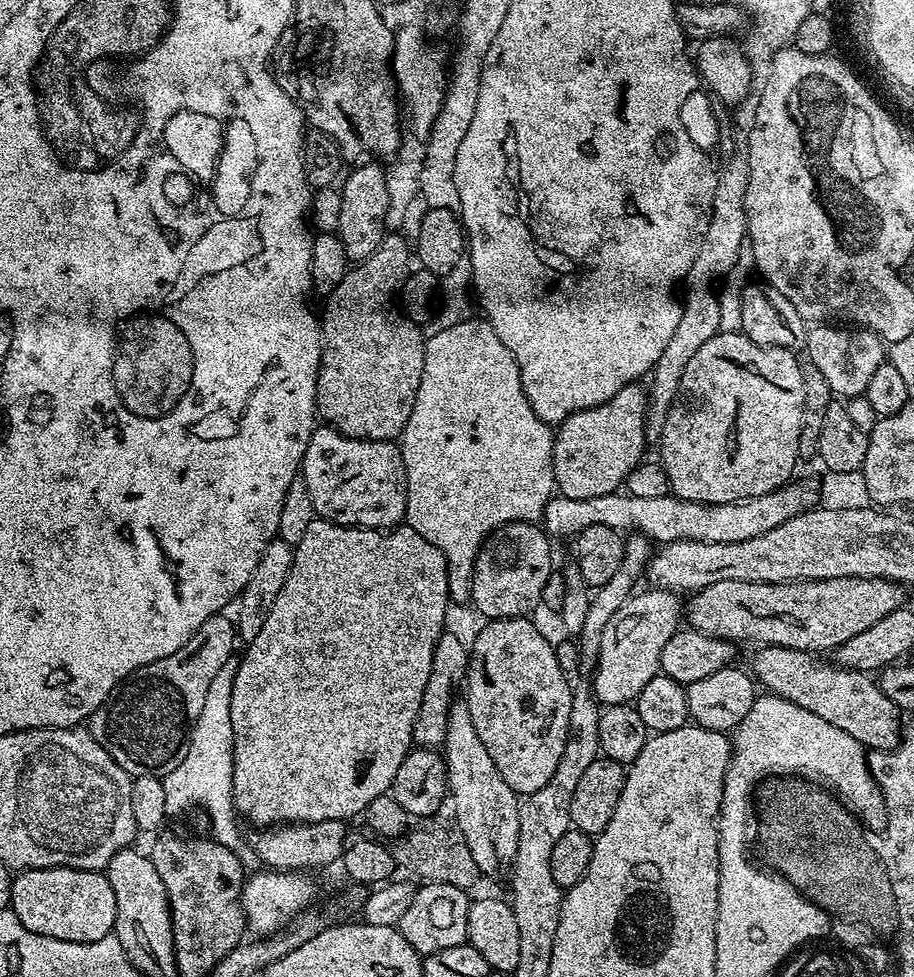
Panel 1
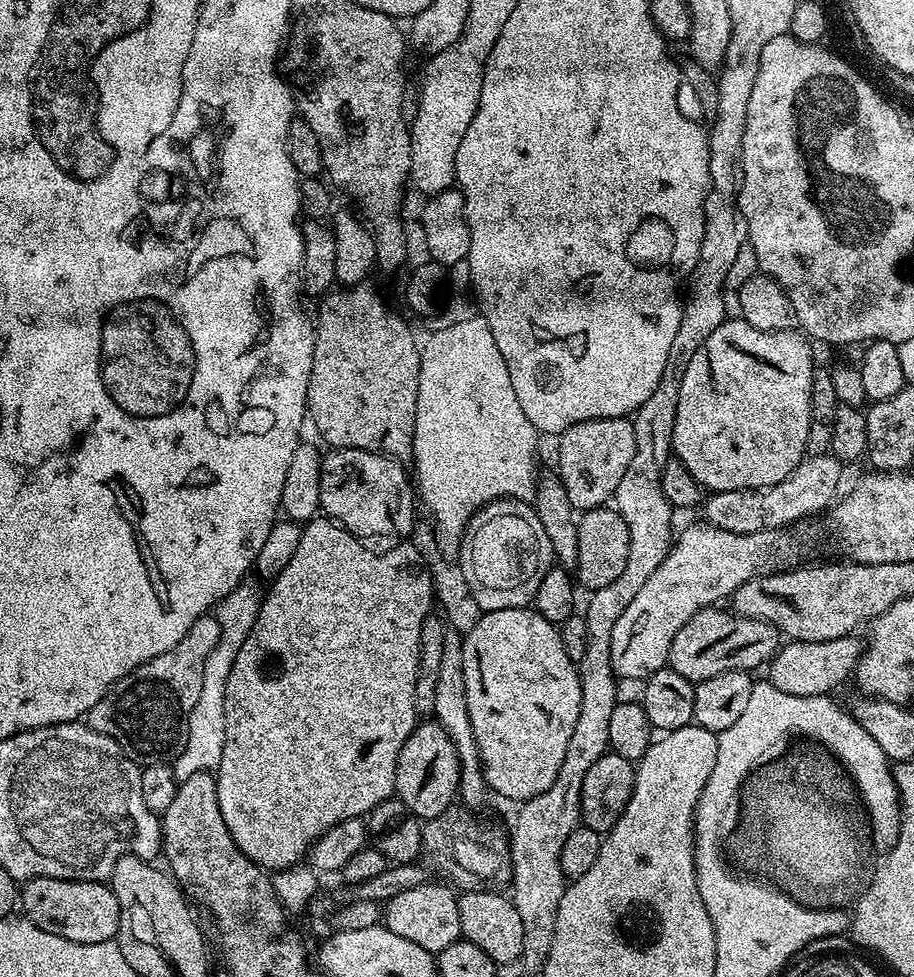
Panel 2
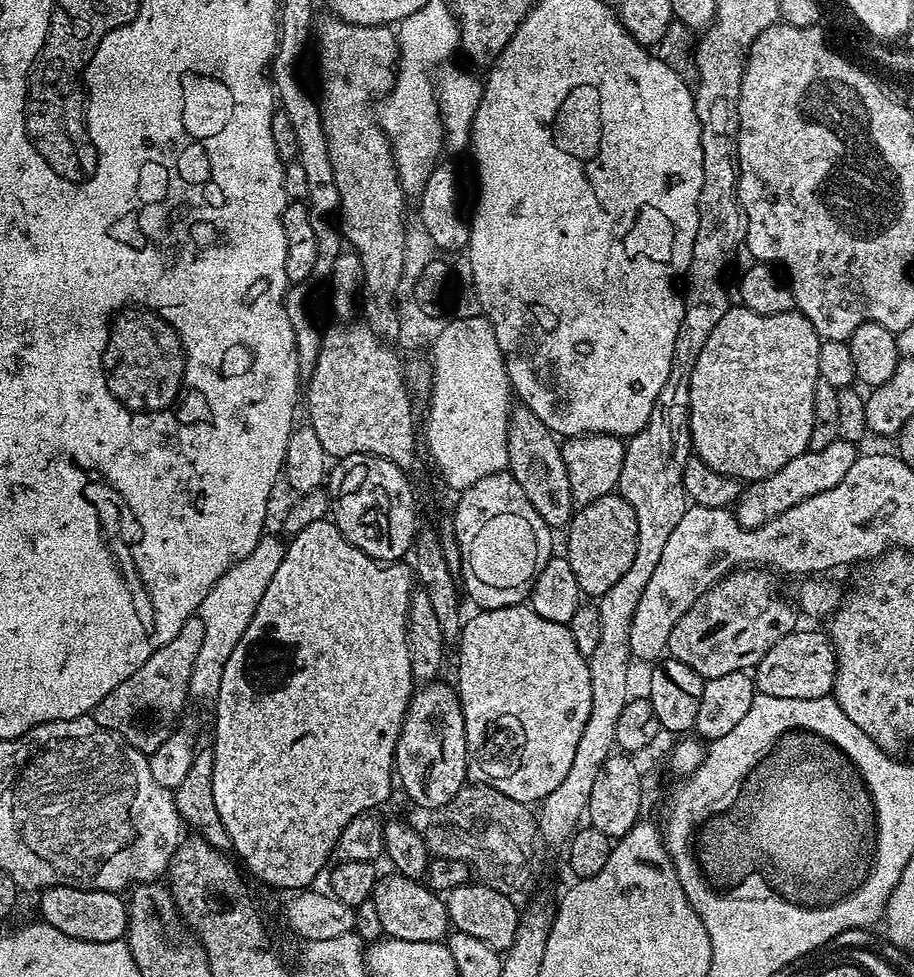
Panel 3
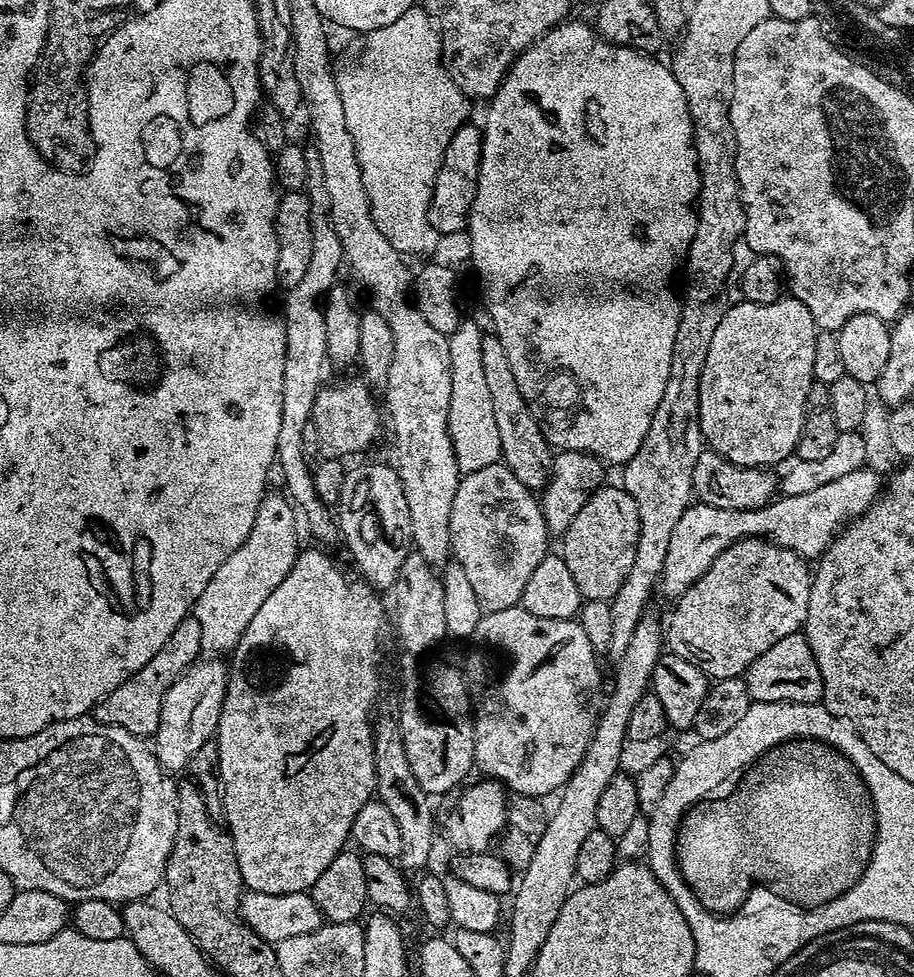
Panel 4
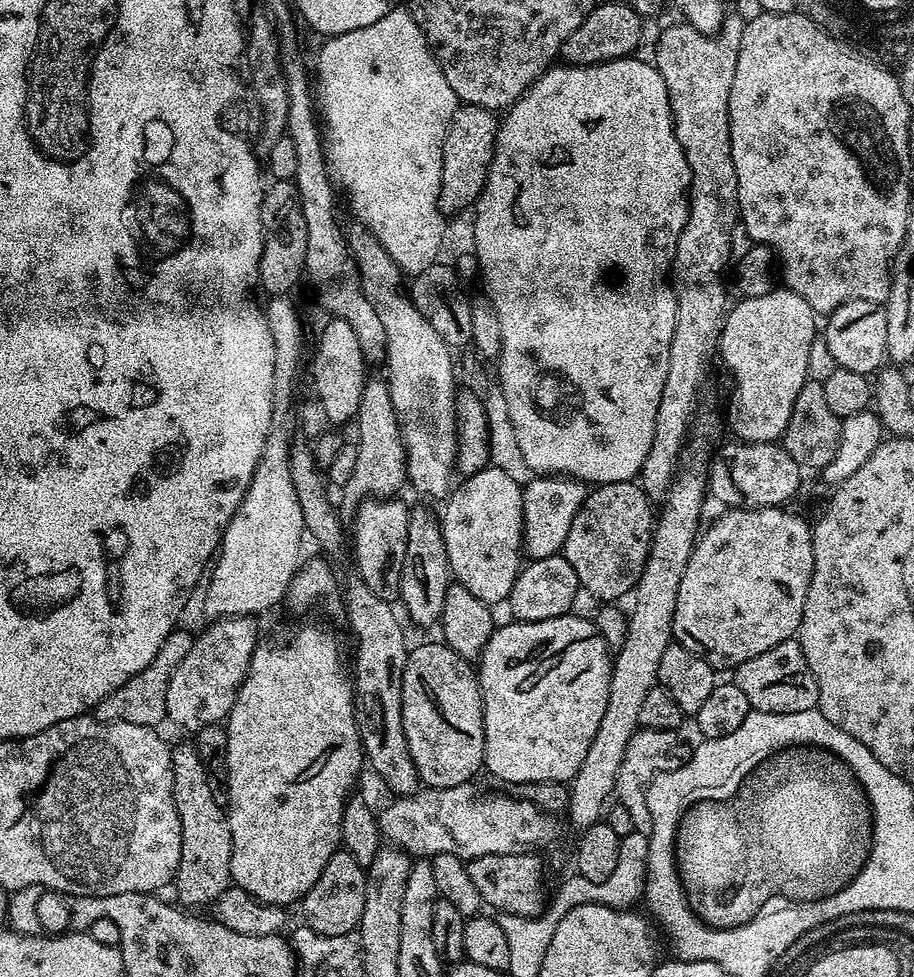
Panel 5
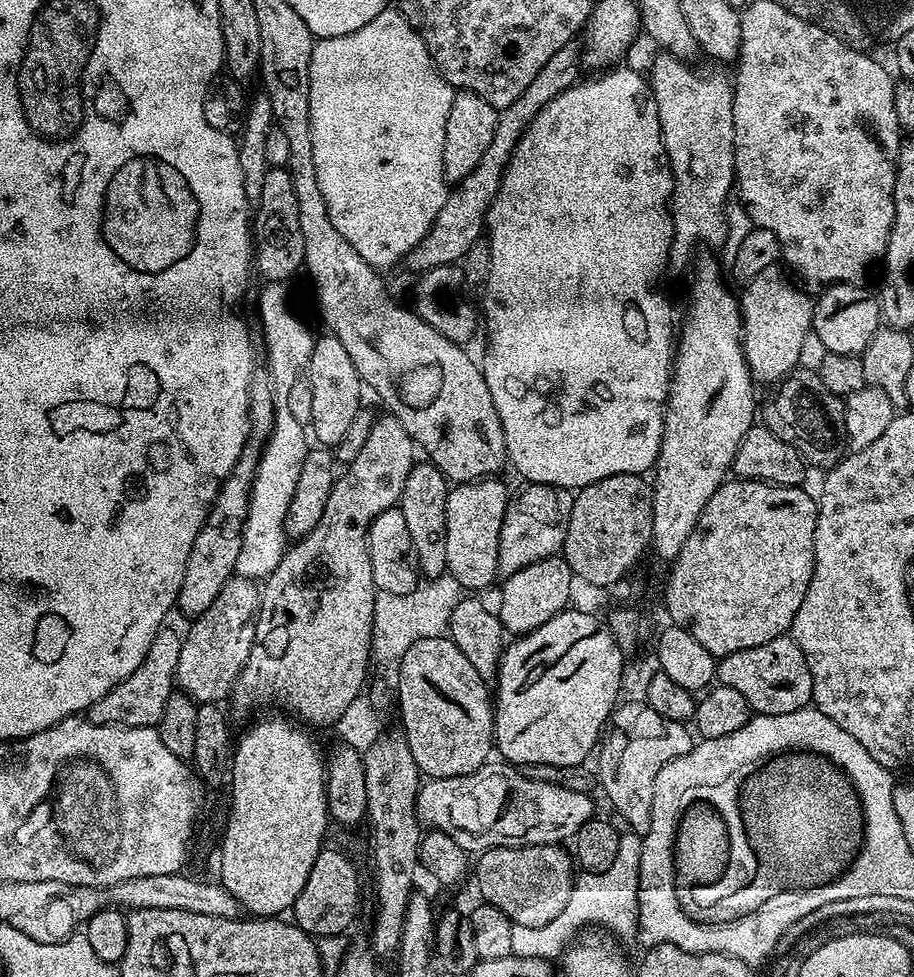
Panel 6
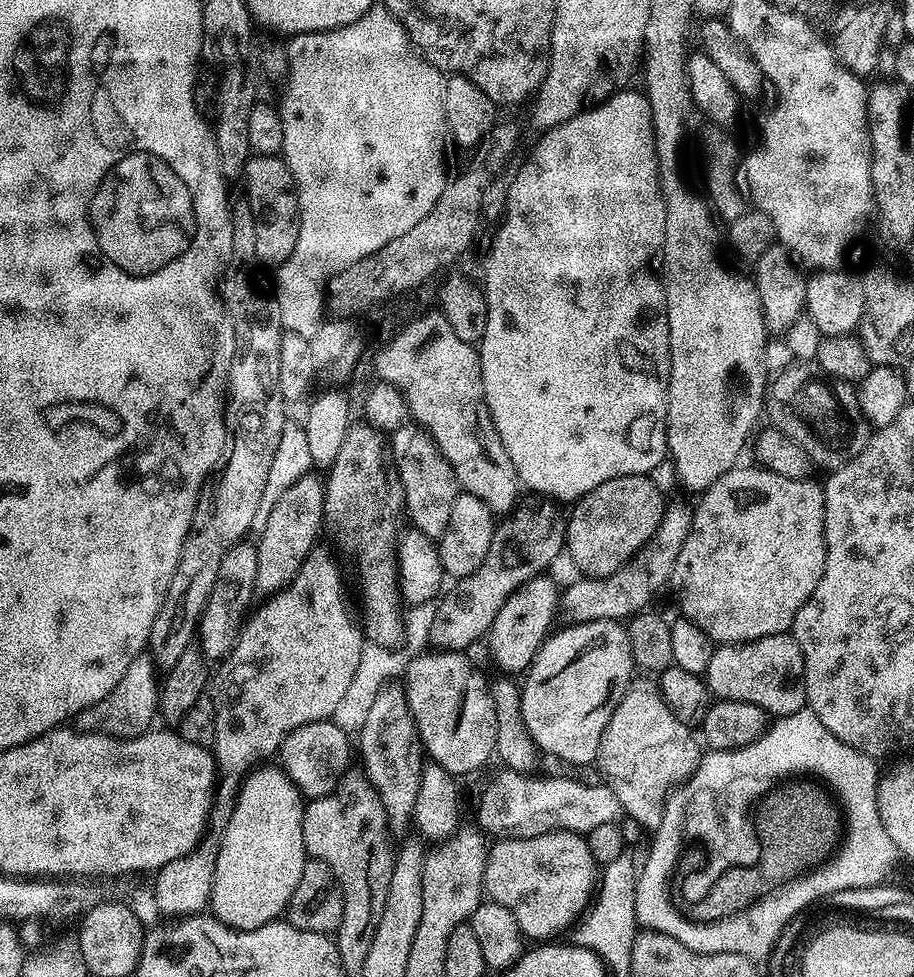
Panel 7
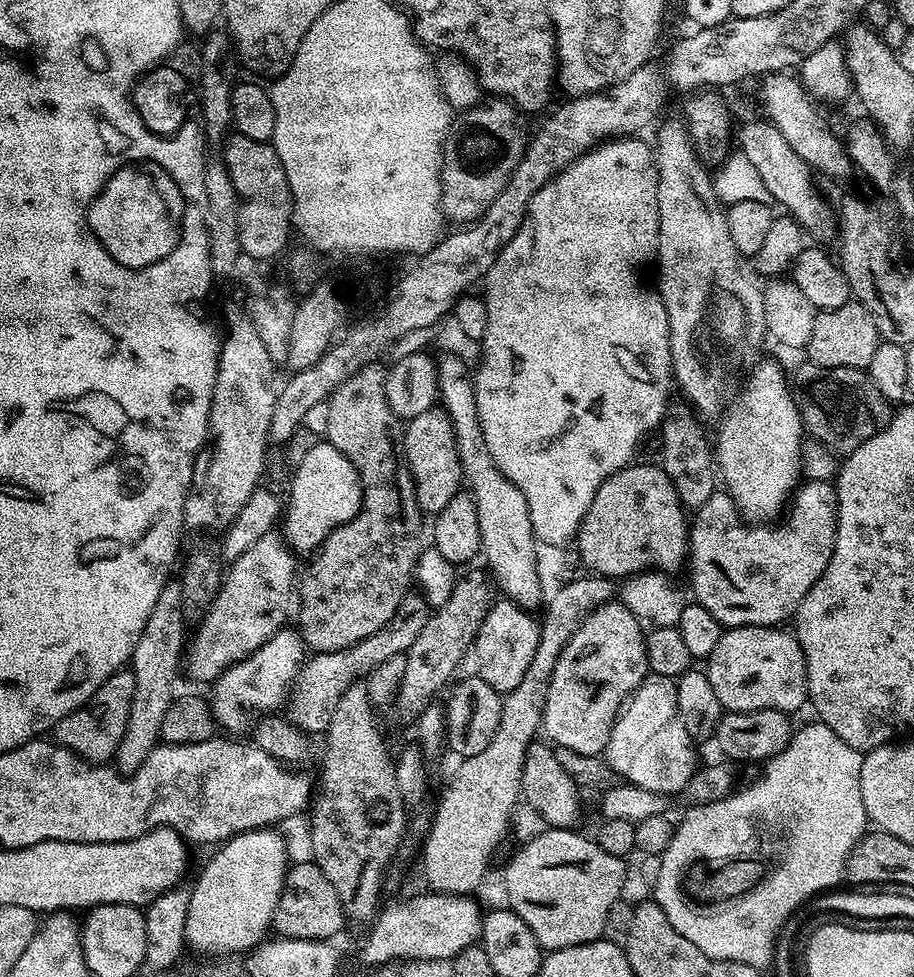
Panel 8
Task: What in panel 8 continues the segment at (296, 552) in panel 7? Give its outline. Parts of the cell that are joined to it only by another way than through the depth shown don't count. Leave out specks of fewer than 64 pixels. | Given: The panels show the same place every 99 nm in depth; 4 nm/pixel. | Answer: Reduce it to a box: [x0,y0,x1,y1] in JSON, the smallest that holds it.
[186,530,298,682]

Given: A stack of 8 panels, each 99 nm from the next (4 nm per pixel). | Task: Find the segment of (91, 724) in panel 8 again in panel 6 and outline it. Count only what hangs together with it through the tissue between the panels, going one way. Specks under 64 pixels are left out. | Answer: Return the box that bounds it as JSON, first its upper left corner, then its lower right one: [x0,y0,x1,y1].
[86,626,183,728]

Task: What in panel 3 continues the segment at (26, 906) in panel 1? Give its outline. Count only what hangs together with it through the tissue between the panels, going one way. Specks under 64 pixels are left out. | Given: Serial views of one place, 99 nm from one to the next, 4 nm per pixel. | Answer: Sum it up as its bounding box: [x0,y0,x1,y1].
[40,886,128,942]

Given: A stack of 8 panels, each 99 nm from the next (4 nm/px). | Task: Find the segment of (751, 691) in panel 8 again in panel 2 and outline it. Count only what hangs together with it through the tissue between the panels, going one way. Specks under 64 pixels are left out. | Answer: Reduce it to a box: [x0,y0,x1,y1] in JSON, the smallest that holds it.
[767,635,860,696]

